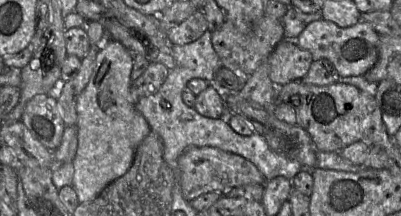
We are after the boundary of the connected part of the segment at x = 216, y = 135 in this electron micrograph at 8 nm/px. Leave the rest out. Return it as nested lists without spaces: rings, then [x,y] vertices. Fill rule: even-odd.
[[[206,30],[197,40],[184,44],[172,45],[171,52],[175,67],[169,70],[166,80],[153,95],[140,99],[135,109],[145,118],[151,131],[156,132],[163,142],[163,158],[172,170],[174,179],[180,179],[178,158],[190,146],[211,146],[223,151],[240,155],[251,161],[263,174],[266,181],[278,176],[292,179],[303,169],[297,161],[274,152],[269,147],[265,137],[257,132],[243,136],[236,133],[225,117],[209,118],[199,114],[193,107],[187,106],[182,99],[182,92],[187,83],[194,78],[212,81],[222,63],[213,49],[211,32]]]

